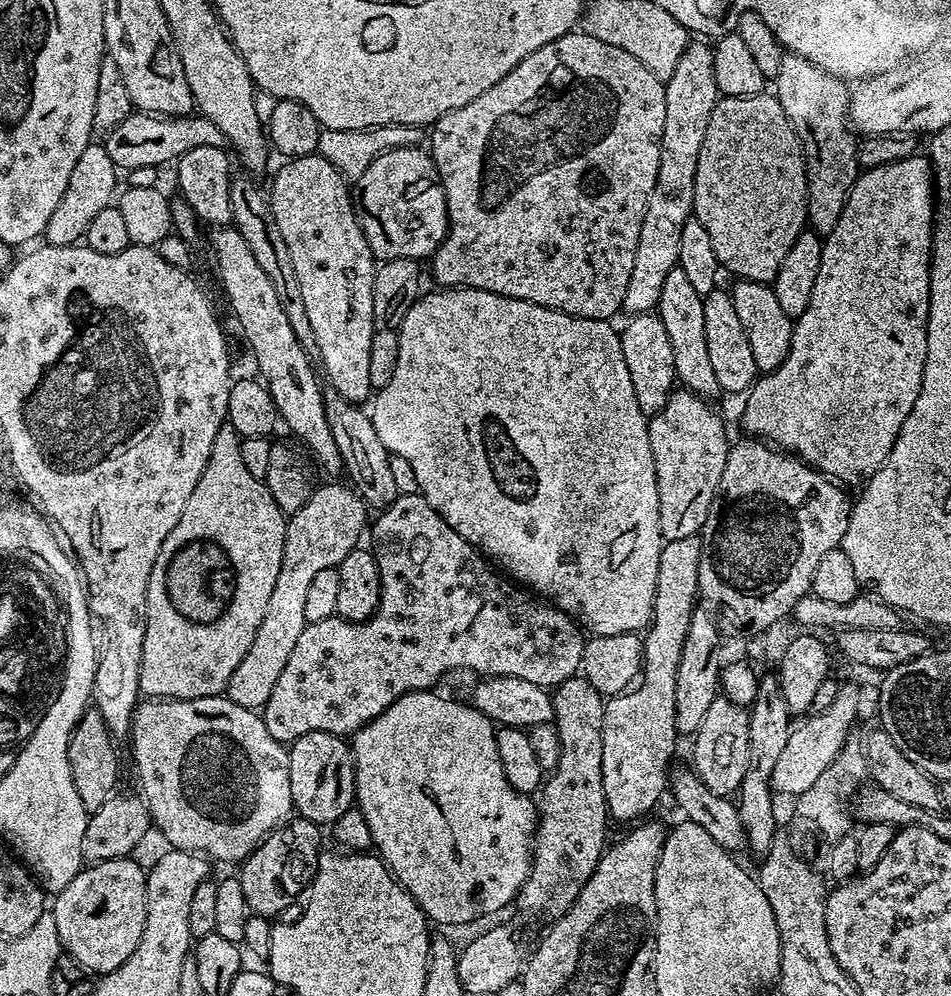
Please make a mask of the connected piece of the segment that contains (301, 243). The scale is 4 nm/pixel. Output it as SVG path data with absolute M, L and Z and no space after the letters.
M319 154L310 156L298 156L284 162L284 165L276 172L272 180L272 196L270 192L270 203L272 206L272 217L278 226L278 234L282 234L282 242L286 242L286 254L290 258L290 266L294 270L294 278L298 284L298 294L301 295L302 306L306 308L306 322L310 322L310 341L316 347L320 355L320 364L324 367L324 376L328 379L327 387L337 392L342 398L349 400L352 404L363 405L364 399L373 395L374 389L370 386L370 342L372 341L372 274L374 271L374 257L368 249L364 235L360 230L360 223L356 221L354 211L354 200L350 195L350 188L346 185L345 177L340 175L336 168L326 162Z

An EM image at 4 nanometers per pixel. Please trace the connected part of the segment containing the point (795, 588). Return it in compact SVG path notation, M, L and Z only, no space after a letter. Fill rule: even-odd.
M760 438L743 439L738 441L737 444L735 441L729 447L726 464L722 466L722 478L718 482L718 490L710 502L710 510L706 514L706 522L698 533L700 545L702 546L702 558L698 562L698 600L725 629L727 629L726 627L745 628L745 633L753 634L765 632L768 627L774 625L774 622L791 617L792 608L795 604L802 597L811 593L814 569L818 566L819 560L824 555L830 554L830 550L841 547L844 543L844 535L848 525L848 516L852 512L852 504L850 503L850 496L848 500L847 494L840 489L843 487L837 481L805 464L799 456L793 456L783 450L777 450Z

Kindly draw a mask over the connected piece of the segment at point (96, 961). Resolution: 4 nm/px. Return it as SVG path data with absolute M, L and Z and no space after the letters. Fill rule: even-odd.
M136 858L107 860L101 864L92 862L81 867L80 873L70 882L70 886L55 893L50 911L54 926L58 926L60 947L67 955L73 956L89 974L103 974L118 970L138 946L146 922L146 872Z

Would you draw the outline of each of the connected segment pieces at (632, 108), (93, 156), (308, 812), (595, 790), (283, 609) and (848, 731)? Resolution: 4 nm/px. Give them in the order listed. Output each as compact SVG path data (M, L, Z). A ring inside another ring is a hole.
M573 30L554 42L546 42L541 48L522 58L522 62L518 62L504 78L478 94L478 98L474 98L472 102L466 102L464 106L442 114L430 128L432 165L436 168L436 179L440 181L444 205L448 211L448 231L444 234L444 241L430 257L432 276L437 280L437 285L446 288L481 288L499 296L553 308L567 316L611 321L612 315L623 309L626 286L630 286L630 270L634 266L634 254L638 248L638 234L642 230L648 193L652 191L658 174L665 112L663 80L650 74L650 70L646 70L646 66L642 66L638 58L626 54L626 50L618 50L618 46L598 42L598 38L583 30Z
M88 143L86 150L82 150L82 158L78 158L74 170L70 173L70 180L62 194L62 200L58 202L54 214L50 214L50 222L46 222L43 239L54 246L81 243L88 235L90 221L113 203L118 192L116 175L118 169L110 162L110 154L106 154L103 143Z
M329 732L302 734L288 748L290 770L290 798L295 815L321 826L330 826L356 799L356 766L352 763L352 749L343 736Z
M583 674L571 676L566 682L557 684L551 697L552 719L560 743L560 757L556 767L547 773L538 789L538 799L535 801L538 819L532 842L532 869L514 901L515 907L520 907L532 916L548 916L549 921L557 920L566 914L566 910L570 910L574 898L578 898L582 886L590 874L594 874L609 839L610 825L606 794L602 786L602 718L605 697L594 690L594 686L590 686Z
M341 482L324 484L320 489L312 490L305 504L287 517L288 529L278 578L274 581L274 590L270 593L270 602L266 605L262 626L258 626L258 634L254 634L254 642L250 642L242 662L238 662L238 670L230 674L226 689L229 700L253 710L263 709L306 624L304 603L310 582L321 570L339 566L342 558L358 547L360 535L363 532L365 535L369 523L368 515L369 509L359 494L347 483Z
M841 683L837 697L819 714L809 715L793 727L786 738L786 746L774 766L772 786L777 793L785 792L790 798L797 798L814 785L822 772L834 762L848 738L853 735L852 723L856 720L856 707L860 704L860 692L852 684Z

